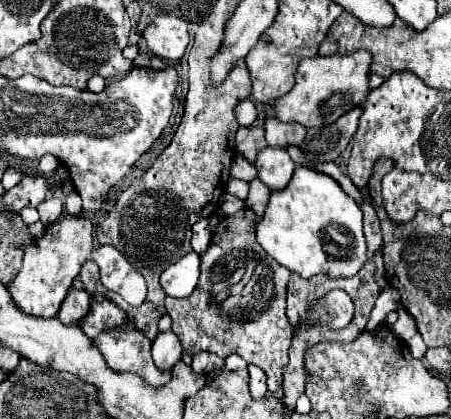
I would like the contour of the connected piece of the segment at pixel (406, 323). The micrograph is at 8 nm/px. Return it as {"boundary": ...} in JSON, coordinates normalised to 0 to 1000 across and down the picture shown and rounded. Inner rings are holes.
{"boundary":[[[885,735],[880,749],[885,749],[885,764],[867,778],[871,792],[876,792],[885,807],[894,807],[894,811],[916,807],[916,797],[925,797],[925,773],[920,773],[916,754],[907,754],[907,745],[902,745],[898,735]]]}

